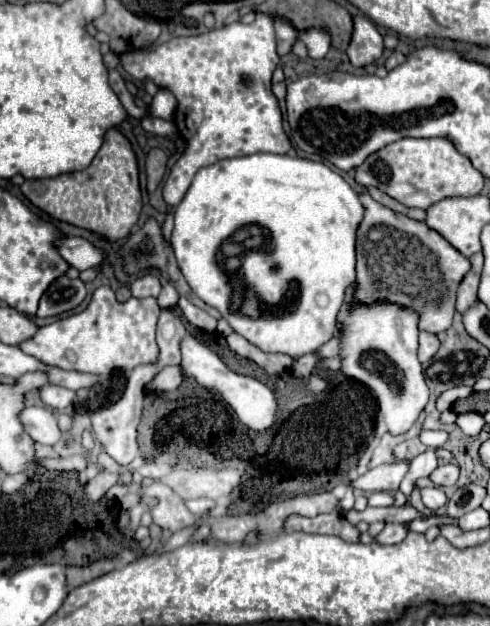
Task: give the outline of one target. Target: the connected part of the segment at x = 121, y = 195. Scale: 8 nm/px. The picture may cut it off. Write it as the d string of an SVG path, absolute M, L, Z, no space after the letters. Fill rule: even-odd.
M116 129L106 131L100 153L86 169L64 173L52 179L24 181L20 189L32 205L48 213L52 219L98 233L108 243L126 237L134 223L138 221L142 209L136 157L130 149L128 139L122 137Z

